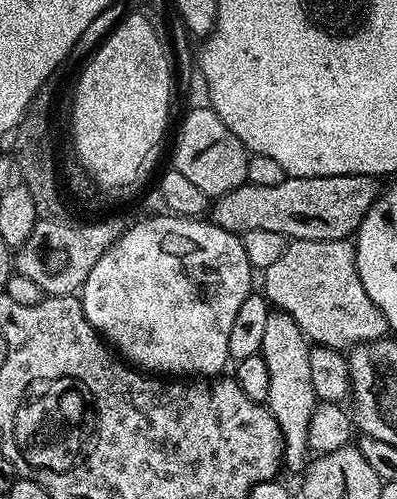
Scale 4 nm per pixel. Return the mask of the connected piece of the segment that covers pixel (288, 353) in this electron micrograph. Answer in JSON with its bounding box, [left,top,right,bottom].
[260,312,317,473]

